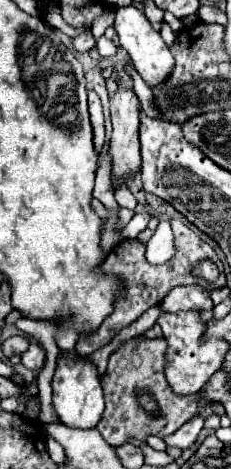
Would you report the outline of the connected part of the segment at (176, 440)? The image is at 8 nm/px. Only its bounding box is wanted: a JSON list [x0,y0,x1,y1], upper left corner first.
[163,428,201,450]

